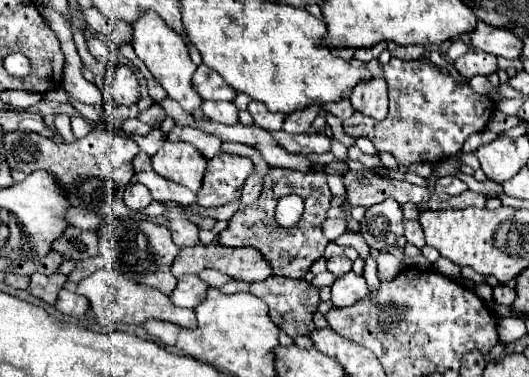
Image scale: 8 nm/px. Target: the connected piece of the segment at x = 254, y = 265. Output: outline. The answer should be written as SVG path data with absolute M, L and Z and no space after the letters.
M218 241L214 243L198 243L194 247L182 247L174 265L172 265L172 273L176 279L180 279L182 275L198 275L202 269L218 269L220 273L226 273L234 279L242 279L242 281L248 281L248 283L254 283L254 281L264 281L268 275L274 275L272 273L272 267L264 261L264 255L258 253L258 249L252 249L252 247L226 247Z

